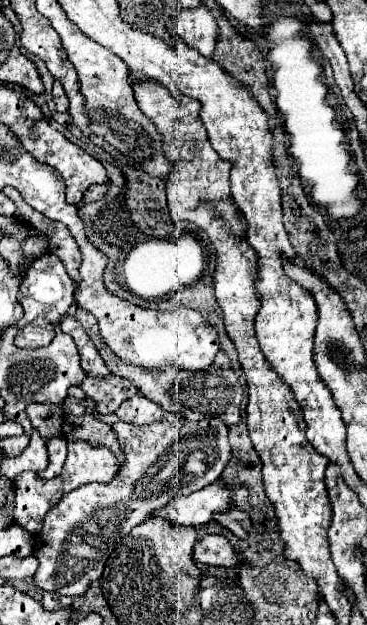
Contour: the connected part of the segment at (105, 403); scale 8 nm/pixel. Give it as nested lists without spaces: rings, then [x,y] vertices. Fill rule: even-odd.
[[[85,374],[85,380],[81,386],[85,396],[97,402],[97,408],[101,414],[113,414],[123,400],[129,400],[131,396],[141,396],[139,388],[131,380],[115,374],[109,374],[103,378]]]

